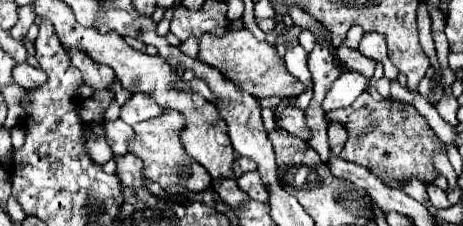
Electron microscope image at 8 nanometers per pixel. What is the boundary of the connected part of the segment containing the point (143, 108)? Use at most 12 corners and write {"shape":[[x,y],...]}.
{"shape":[[135,93],[121,105],[119,117],[127,125],[161,115],[151,97]]}

